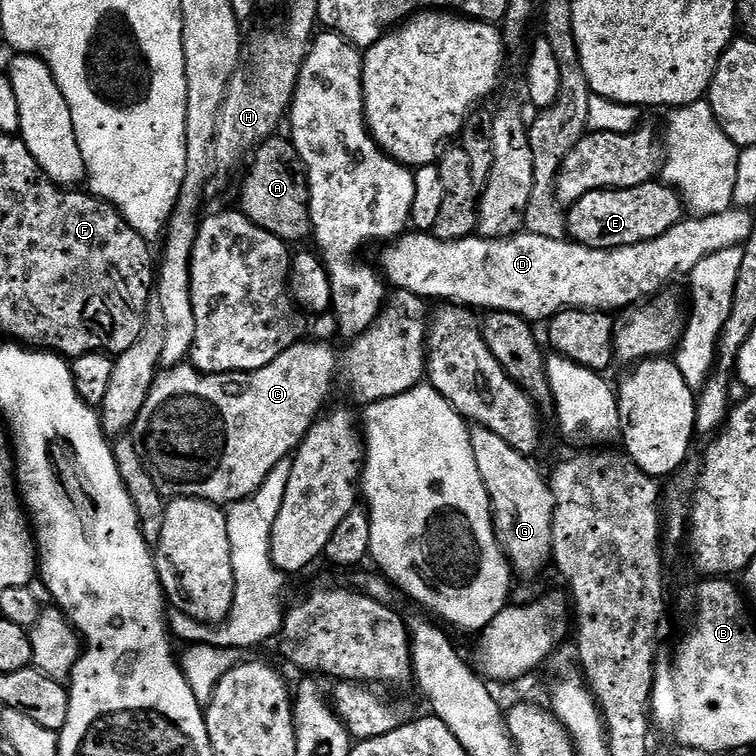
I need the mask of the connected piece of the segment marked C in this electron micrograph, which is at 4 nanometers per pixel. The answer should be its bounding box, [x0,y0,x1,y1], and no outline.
[130,342,336,506]

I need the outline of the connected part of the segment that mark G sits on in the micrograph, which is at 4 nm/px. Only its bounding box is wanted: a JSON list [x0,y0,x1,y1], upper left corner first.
[470,426,555,576]

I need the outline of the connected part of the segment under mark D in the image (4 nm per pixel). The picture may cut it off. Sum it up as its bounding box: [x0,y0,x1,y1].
[379,210,754,322]

